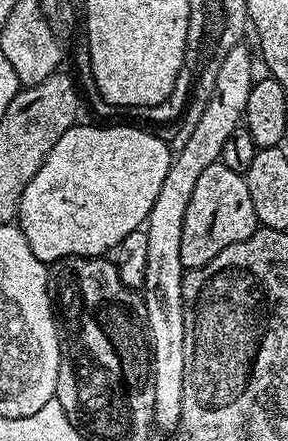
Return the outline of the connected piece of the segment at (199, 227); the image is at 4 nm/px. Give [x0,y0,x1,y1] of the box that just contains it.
[181,163,257,270]

